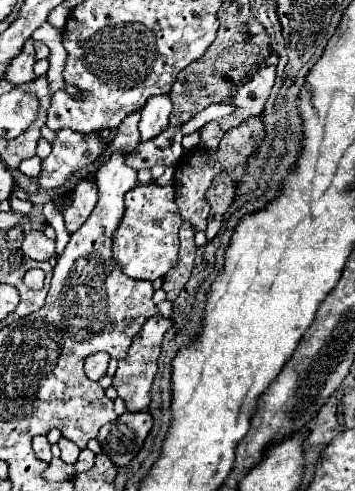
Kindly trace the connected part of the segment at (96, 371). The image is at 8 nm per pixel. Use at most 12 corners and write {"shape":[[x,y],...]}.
{"shape":[[92,353],[86,359],[88,377],[106,375],[108,353]]}

